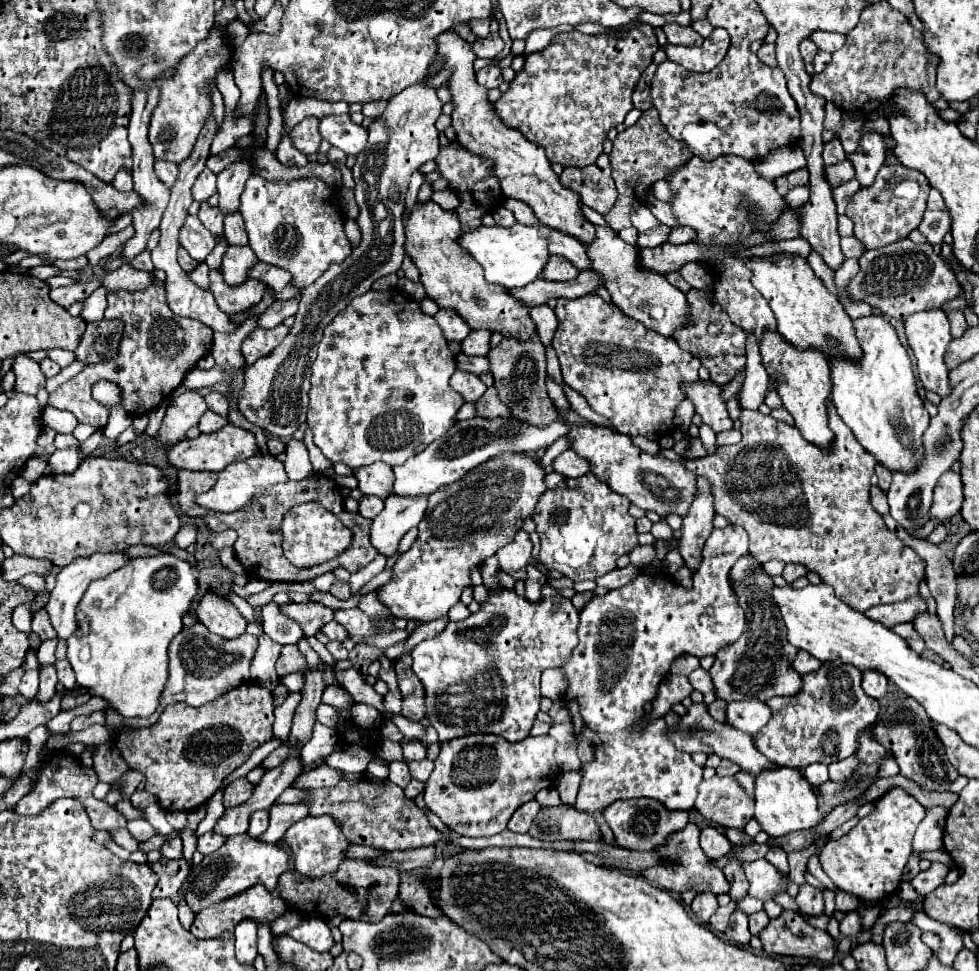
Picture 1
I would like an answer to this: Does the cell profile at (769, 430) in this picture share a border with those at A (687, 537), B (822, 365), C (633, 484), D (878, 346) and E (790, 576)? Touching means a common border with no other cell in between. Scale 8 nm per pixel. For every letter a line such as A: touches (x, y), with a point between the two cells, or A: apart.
A: touches (711, 491)
B: touches (814, 443)
C: touches (688, 469)
D: touches (852, 433)
E: touches (798, 563)

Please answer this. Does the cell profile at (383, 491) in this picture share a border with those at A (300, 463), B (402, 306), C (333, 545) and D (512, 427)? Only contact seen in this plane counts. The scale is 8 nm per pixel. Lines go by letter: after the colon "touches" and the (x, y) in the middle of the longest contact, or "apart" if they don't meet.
A: apart
B: touches (373, 463)
C: apart
D: touches (393, 480)

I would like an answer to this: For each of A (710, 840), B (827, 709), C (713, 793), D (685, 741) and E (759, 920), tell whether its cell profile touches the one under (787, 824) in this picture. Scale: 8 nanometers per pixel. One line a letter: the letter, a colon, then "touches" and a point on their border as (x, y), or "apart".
A: apart
B: touches (791, 766)
C: touches (753, 806)
D: touches (764, 770)
E: apart

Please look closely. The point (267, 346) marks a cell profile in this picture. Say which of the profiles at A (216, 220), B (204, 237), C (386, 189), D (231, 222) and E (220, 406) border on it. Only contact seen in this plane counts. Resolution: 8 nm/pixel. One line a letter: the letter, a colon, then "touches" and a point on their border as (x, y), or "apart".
A: apart
B: apart
C: touches (271, 351)
D: apart
E: apart

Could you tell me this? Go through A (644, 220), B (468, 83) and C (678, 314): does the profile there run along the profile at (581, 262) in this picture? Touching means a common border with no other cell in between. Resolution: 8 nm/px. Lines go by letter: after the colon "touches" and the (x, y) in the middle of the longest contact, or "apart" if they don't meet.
A: apart
B: touches (564, 233)
C: touches (588, 256)

